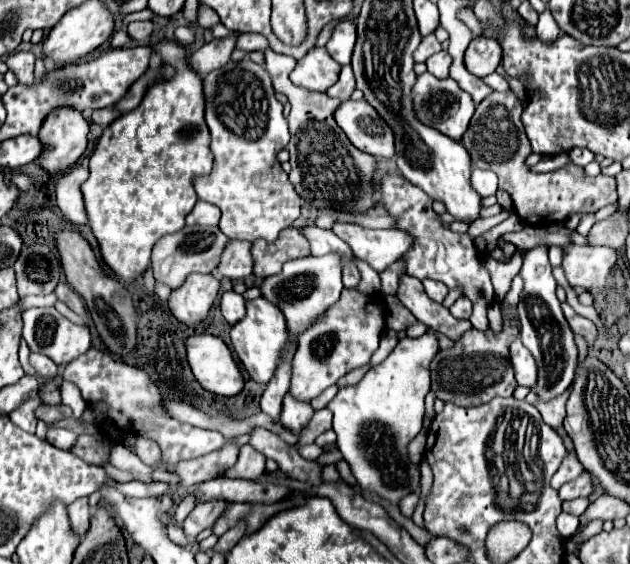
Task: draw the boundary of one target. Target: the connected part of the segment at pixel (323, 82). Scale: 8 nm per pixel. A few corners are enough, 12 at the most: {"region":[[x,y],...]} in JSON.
{"region":[[324,47],[310,49],[290,73],[294,85],[326,91],[340,65]]}

